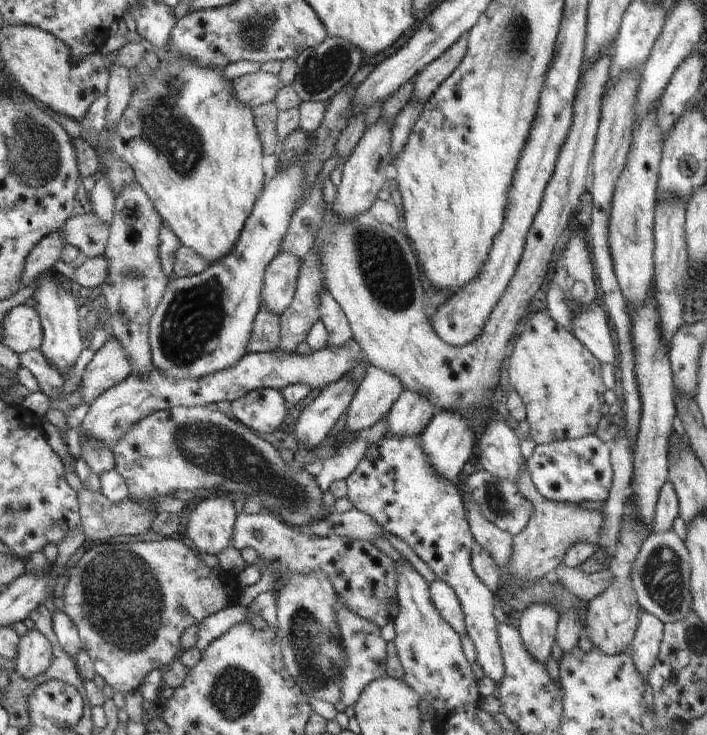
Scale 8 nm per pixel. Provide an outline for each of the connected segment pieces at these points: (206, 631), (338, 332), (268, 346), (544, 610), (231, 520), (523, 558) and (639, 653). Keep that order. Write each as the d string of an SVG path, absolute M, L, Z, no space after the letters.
M235 603L206 618L199 625L196 648L204 651L214 640L220 638L222 634L226 634L232 626L236 626L240 622L247 622L246 610L249 608Z
M326 290L320 294L319 320L324 322L328 332L326 348L342 348L342 346L346 346L353 339L353 334L345 315Z
M260 308L256 314L248 342L248 353L270 353L278 348L281 340L279 316L268 308Z
M530 604L521 613L517 630L522 644L534 660L546 666L555 644L558 612L550 604Z
M207 493L190 514L183 536L193 542L198 555L220 554L230 547L237 516L229 495Z
M526 463L522 464L517 486L521 496L530 502L534 514L528 520L526 528L514 536L510 563L512 576L516 576L518 580L526 580L526 582L530 580L538 582L538 578L542 578L542 575L549 574L561 565L565 552L570 546L578 542L590 542L592 546L598 546L602 536L602 522L604 522L603 510L594 510L594 508L588 510L588 508L571 503L546 500L534 488Z
M642 611L639 624L629 652L635 668L647 682L648 674L657 662L660 644L663 640L664 624L652 614Z

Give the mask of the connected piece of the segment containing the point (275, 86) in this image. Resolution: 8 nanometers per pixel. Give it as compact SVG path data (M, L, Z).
M258 71L232 80L232 90L238 102L250 108L273 103L283 86L278 75Z

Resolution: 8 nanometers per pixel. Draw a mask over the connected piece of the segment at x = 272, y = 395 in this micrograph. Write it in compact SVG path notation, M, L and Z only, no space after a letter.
M274 388L254 390L232 402L232 413L250 430L273 433L284 423L289 405Z

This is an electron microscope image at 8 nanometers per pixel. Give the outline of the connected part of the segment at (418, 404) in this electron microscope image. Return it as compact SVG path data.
M405 389L386 414L384 436L419 436L433 416L432 404L422 394Z

